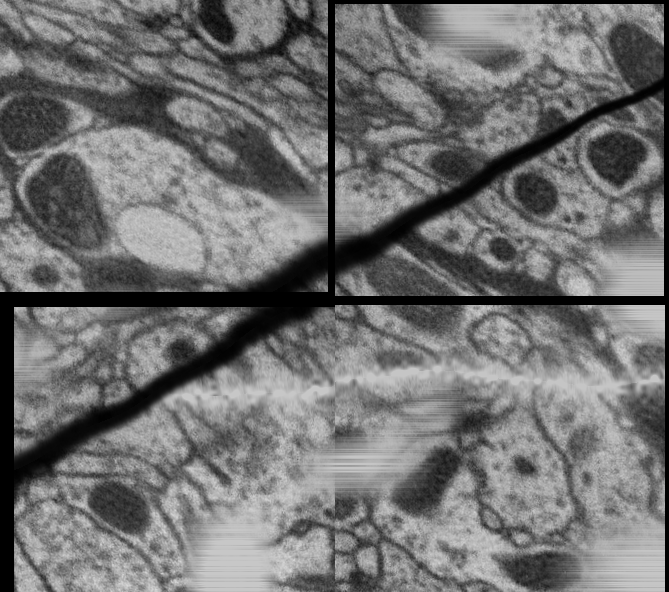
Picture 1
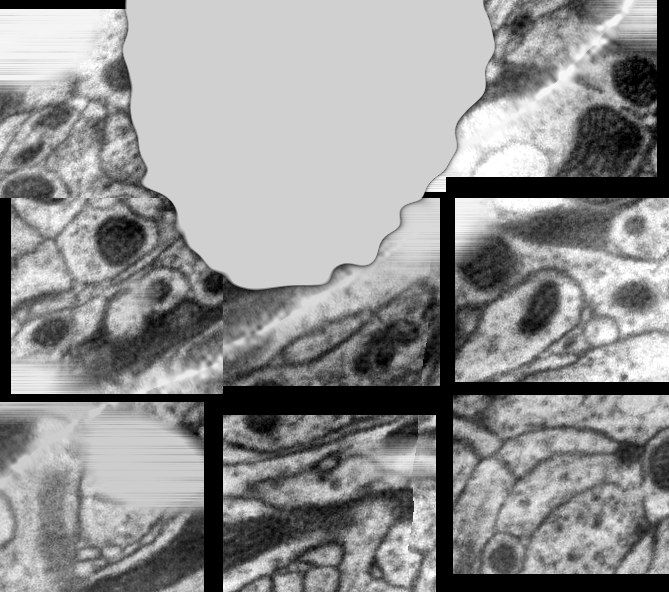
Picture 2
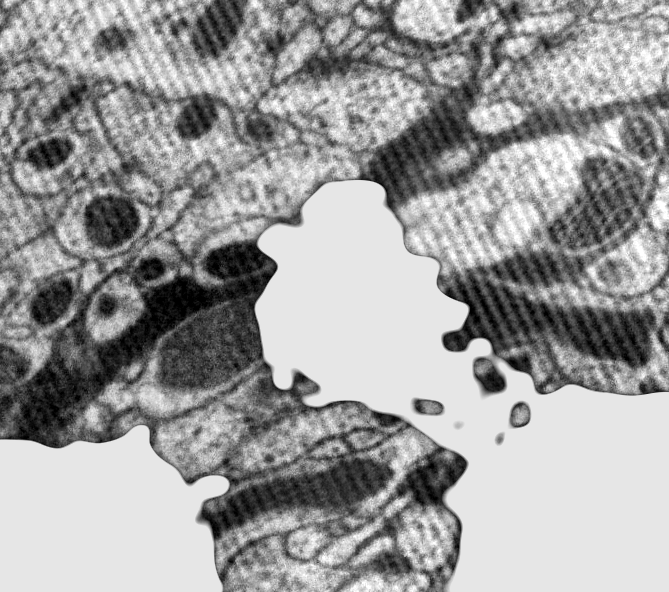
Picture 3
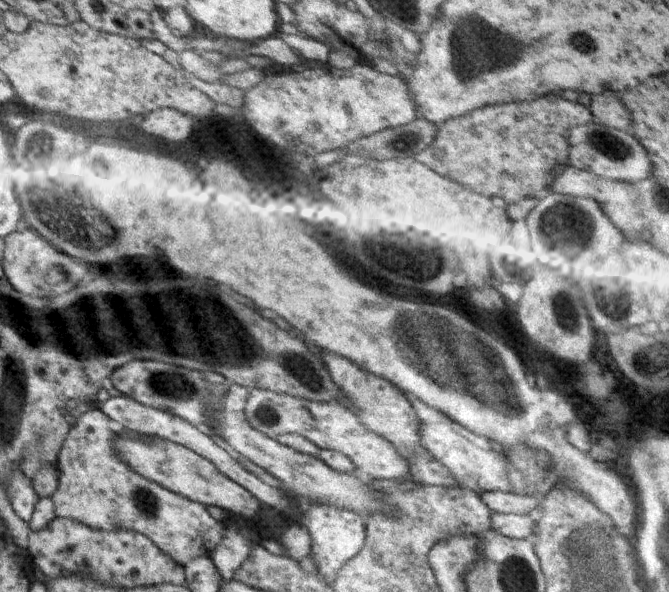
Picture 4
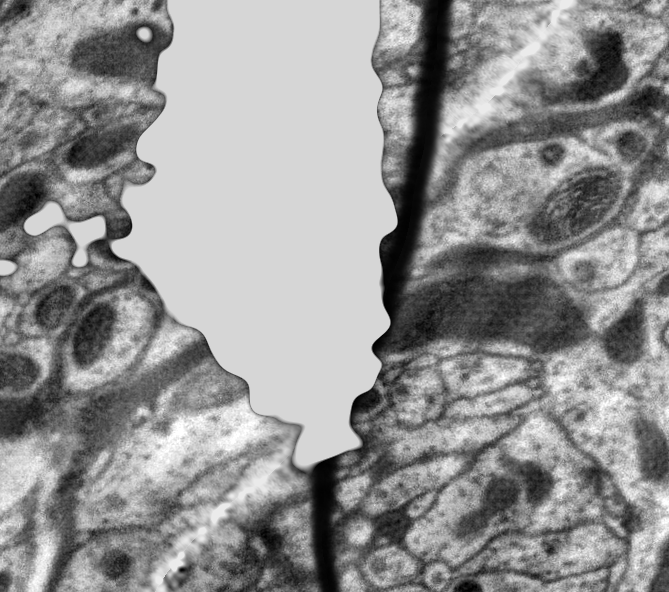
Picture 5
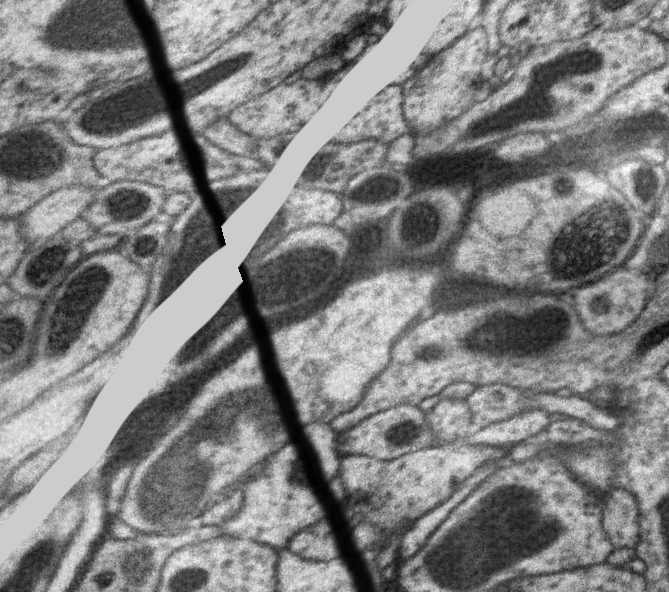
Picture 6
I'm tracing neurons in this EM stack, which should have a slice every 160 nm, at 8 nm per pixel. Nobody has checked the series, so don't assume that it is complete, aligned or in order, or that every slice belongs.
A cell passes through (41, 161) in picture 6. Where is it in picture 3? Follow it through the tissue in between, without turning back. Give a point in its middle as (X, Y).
(10, 220)

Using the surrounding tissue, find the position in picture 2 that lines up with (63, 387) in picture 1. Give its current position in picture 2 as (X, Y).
(657, 313)

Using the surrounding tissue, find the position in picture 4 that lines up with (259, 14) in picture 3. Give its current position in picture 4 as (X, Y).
(417, 15)

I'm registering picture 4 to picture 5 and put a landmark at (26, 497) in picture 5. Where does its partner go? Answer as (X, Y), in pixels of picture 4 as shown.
(644, 483)

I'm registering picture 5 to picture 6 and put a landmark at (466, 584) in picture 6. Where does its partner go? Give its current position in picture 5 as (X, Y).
(461, 554)

